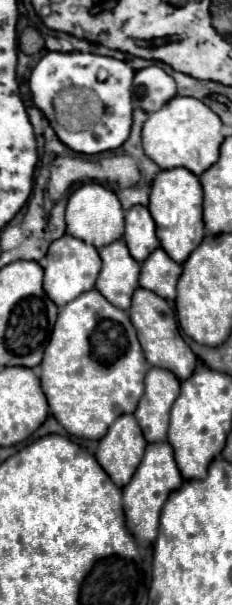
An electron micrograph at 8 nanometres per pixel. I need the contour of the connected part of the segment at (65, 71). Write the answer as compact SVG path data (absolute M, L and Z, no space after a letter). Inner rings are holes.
M48 52L48 54L42 56L42 60L32 70L30 90L32 90L34 104L44 112L44 116L50 120L52 128L56 130L58 138L66 146L70 146L74 152L80 152L80 154L98 154L98 152L106 152L106 150L114 150L114 148L122 146L124 140L130 134L133 114L130 90L132 90L134 75L135 71L126 62L116 60L116 58L108 58L108 56L84 52L68 52L68 54ZM68 86L92 88L98 94L98 98L102 100L102 104L104 104L104 116L100 118L100 122L96 124L94 130L70 134L60 124L54 124L52 100L54 100L54 96L62 88L68 88Z

